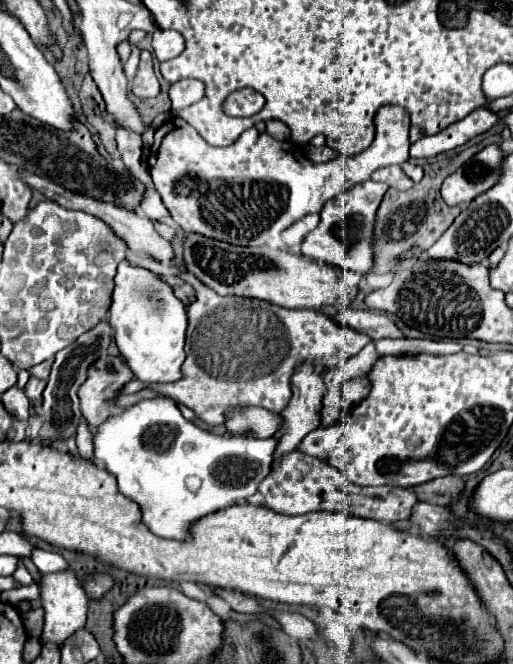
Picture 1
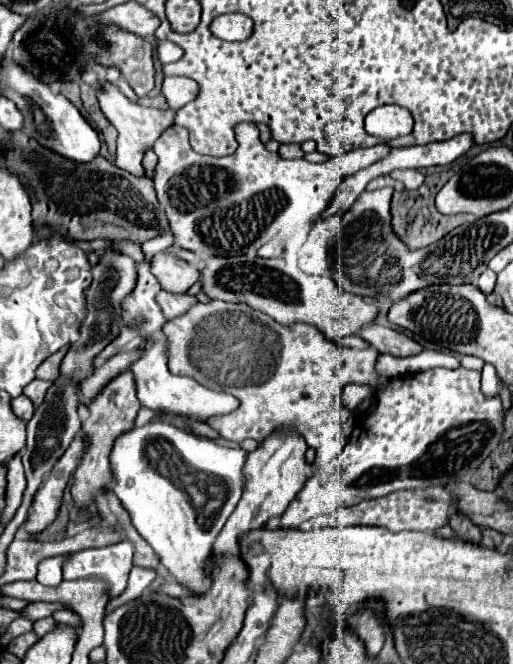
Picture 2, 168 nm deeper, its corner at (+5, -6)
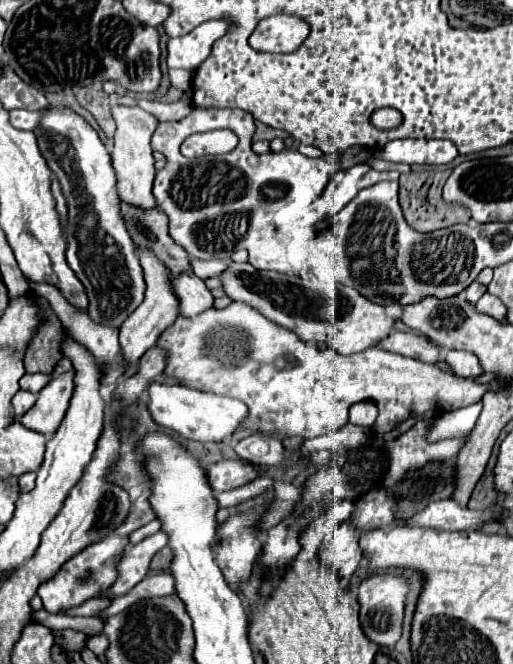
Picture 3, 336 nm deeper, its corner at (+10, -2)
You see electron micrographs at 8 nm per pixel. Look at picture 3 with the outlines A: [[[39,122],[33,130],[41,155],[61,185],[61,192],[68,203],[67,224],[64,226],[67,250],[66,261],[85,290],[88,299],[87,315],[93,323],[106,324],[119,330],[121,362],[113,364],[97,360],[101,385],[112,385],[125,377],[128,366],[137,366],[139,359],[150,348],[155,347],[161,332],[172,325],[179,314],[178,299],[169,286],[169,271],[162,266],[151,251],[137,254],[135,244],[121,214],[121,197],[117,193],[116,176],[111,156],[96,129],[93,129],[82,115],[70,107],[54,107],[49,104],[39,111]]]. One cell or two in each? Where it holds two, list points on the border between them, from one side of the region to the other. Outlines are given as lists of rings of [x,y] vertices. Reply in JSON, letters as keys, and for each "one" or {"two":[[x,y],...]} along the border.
{"A":{"two":[[138,254],[138,262],[142,269],[144,282],[143,299],[123,320],[118,329]]}}

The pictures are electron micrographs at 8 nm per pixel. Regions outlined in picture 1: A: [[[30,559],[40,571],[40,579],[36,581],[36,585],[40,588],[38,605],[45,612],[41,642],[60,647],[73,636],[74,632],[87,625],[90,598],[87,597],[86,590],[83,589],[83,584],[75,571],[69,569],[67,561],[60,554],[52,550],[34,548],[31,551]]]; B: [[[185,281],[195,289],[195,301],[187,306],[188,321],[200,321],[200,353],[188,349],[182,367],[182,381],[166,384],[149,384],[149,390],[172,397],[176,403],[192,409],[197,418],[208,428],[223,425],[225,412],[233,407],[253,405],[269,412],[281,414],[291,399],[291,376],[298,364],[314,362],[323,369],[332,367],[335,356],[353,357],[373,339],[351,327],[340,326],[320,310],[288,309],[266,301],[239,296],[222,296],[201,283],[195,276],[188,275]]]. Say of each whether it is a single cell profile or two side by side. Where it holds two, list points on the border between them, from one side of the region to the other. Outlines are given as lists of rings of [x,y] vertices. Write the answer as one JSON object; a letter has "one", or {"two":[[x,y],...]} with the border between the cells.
{"A":{"two":[[68,568],[66,567],[54,572],[40,572]]},"B":"one"}

